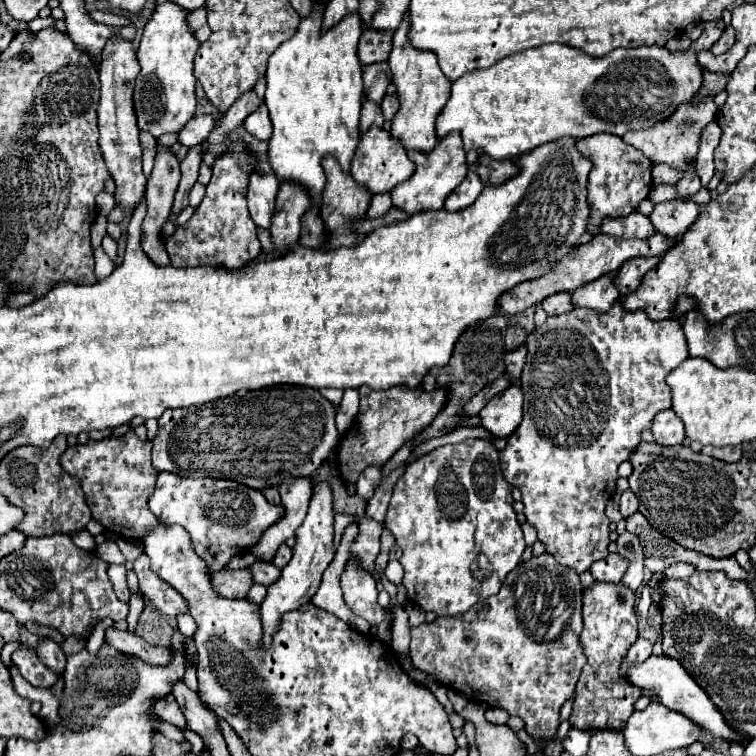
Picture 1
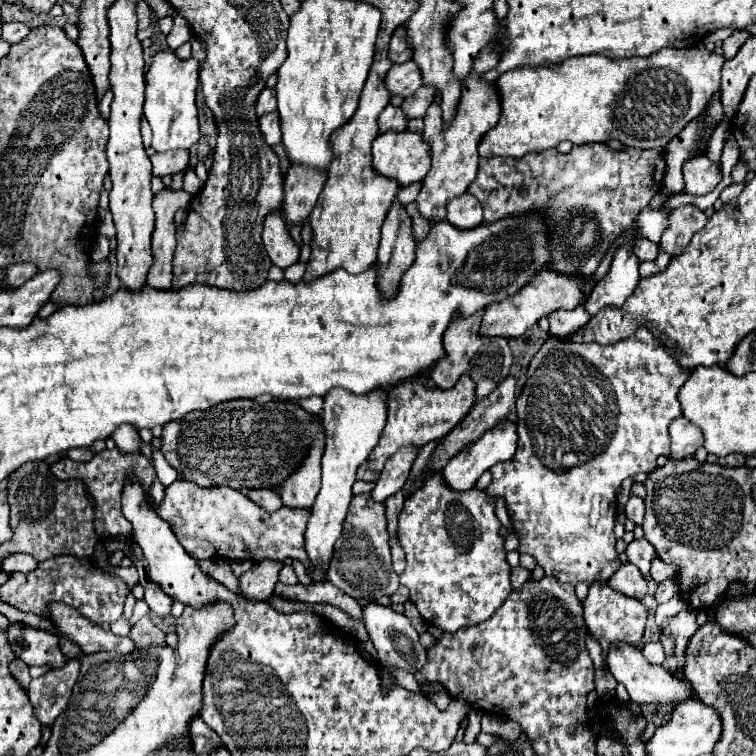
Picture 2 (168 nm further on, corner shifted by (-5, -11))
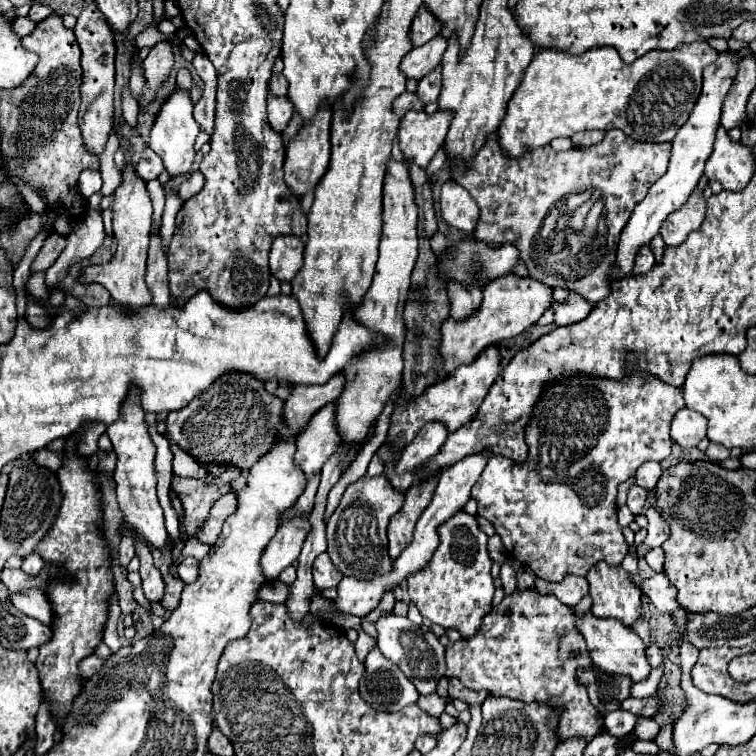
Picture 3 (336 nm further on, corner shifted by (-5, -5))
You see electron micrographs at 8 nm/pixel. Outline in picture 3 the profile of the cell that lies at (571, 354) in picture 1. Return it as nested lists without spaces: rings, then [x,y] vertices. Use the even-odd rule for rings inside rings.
[[[629,374],[629,378],[625,378],[625,382],[613,382],[613,380],[601,380],[601,378],[571,378],[569,382],[555,382],[553,386],[545,388],[545,392],[541,394],[541,400],[537,402],[535,410],[533,410],[533,418],[529,422],[527,428],[527,444],[529,444],[529,458],[525,462],[525,466],[517,466],[513,462],[509,462],[507,458],[501,456],[491,456],[481,478],[477,480],[477,484],[471,490],[471,498],[477,502],[477,514],[487,518],[495,532],[501,536],[503,546],[509,554],[509,558],[519,560],[523,566],[531,568],[533,574],[537,578],[543,578],[547,582],[561,582],[565,576],[569,574],[577,574],[577,576],[585,576],[587,570],[597,564],[599,560],[605,560],[609,566],[619,566],[625,558],[625,554],[629,552],[629,546],[623,538],[623,528],[617,520],[617,486],[625,480],[629,480],[631,476],[635,476],[637,468],[643,462],[655,460],[661,462],[671,454],[671,436],[669,436],[669,424],[673,420],[673,416],[685,408],[685,400],[683,400],[683,390],[675,388],[675,386],[665,386],[665,382],[657,382],[657,378],[649,378],[649,374]]]

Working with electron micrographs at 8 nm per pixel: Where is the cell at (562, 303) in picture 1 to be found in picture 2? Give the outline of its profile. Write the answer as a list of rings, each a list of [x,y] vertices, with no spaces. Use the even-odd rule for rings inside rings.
[[[577,306],[575,310],[555,310],[553,314],[549,314],[549,332],[557,338],[567,338],[581,330],[589,320],[591,316],[585,312],[583,306]]]

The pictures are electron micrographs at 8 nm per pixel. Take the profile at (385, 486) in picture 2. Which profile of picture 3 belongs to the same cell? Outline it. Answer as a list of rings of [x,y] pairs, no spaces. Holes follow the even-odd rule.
[[[429,422],[429,426],[421,428],[421,434],[417,434],[417,438],[403,450],[401,460],[397,462],[397,472],[415,472],[415,468],[419,468],[423,462],[427,462],[429,458],[433,458],[441,446],[447,440],[447,428],[441,422]]]

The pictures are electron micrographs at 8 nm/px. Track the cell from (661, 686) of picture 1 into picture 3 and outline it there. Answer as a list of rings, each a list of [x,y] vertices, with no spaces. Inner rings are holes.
[[[589,612],[575,614],[577,616],[577,630],[581,630],[585,642],[587,642],[587,650],[589,656],[593,660],[593,666],[597,666],[599,670],[605,670],[609,674],[629,674],[633,678],[633,682],[639,682],[643,678],[647,678],[651,666],[645,660],[645,644],[643,640],[633,632],[633,628],[617,622],[615,618],[595,618]]]

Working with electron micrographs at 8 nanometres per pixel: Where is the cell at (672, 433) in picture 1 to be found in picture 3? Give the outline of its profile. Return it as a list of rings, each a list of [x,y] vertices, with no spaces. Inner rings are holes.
[[[683,408],[675,414],[671,422],[671,438],[683,448],[697,446],[707,436],[707,422],[703,414],[697,414],[689,408]]]

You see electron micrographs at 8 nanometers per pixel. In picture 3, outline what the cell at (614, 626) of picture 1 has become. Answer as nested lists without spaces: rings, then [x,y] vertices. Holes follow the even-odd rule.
[[[597,562],[585,578],[589,582],[589,594],[593,598],[591,612],[595,616],[615,618],[627,626],[641,616],[641,590],[623,566]]]

